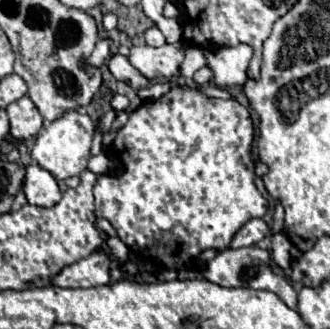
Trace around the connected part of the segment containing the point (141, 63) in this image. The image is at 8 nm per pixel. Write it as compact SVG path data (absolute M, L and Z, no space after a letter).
M166 43L162 47L150 47L150 45L134 45L130 49L128 61L150 81L156 79L170 79L176 77L180 71L180 63L184 59L184 43Z

